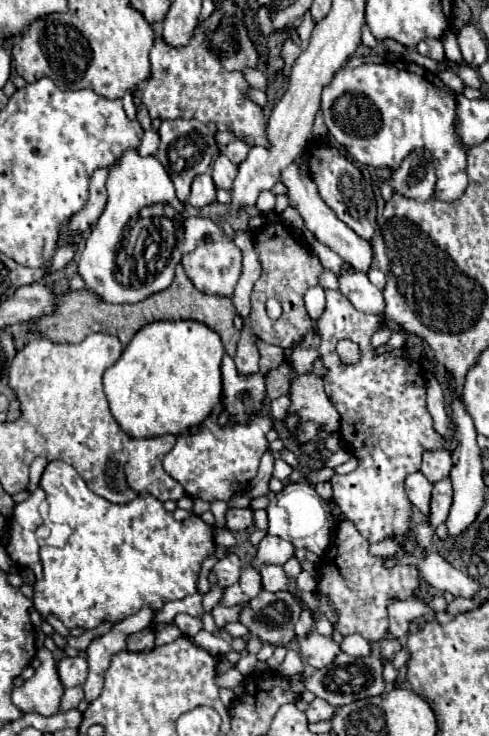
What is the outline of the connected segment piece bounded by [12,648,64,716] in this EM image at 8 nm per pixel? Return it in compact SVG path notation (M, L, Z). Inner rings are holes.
M48 648L38 650L40 668L34 672L30 680L12 690L12 702L22 712L38 712L42 716L52 716L60 710L60 698L64 694L64 686L58 678L56 660Z

